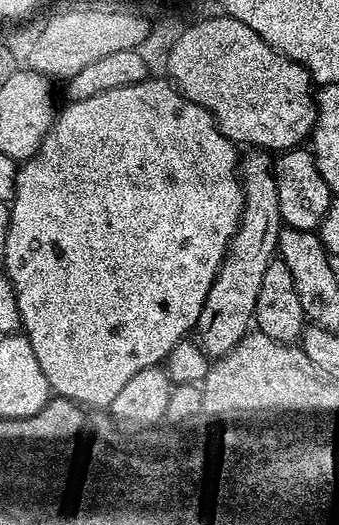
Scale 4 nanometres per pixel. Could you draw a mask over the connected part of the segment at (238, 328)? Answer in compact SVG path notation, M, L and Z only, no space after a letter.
M250 150L240 160L240 183L242 185L242 217L238 223L238 231L230 239L230 245L226 247L226 257L222 265L218 267L216 278L208 290L208 298L204 298L204 310L200 310L198 323L194 325L193 335L196 343L204 350L209 358L217 358L228 354L251 331L254 324L254 311L256 310L256 298L260 298L260 282L264 282L264 270L275 259L278 251L278 236L284 227L280 214L280 202L276 198L276 182L272 167L272 156L266 150Z

